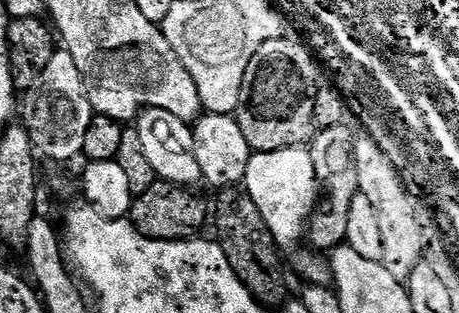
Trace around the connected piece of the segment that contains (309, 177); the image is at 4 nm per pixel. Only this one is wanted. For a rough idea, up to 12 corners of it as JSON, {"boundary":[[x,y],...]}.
{"boundary":[[311,149],[253,153],[242,186],[281,251],[318,205]]}

